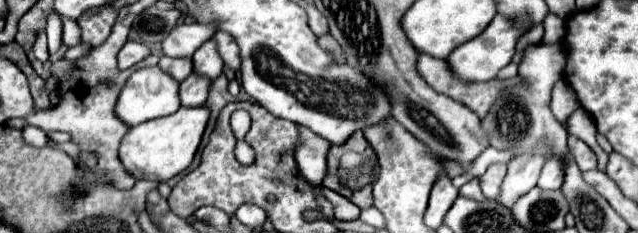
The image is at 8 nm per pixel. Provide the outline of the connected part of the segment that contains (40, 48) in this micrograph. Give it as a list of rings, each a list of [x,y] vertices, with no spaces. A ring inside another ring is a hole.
[[[37,32],[35,36],[35,44],[33,44],[33,54],[39,62],[45,62],[49,58],[49,52],[47,52],[47,36],[45,32]]]

